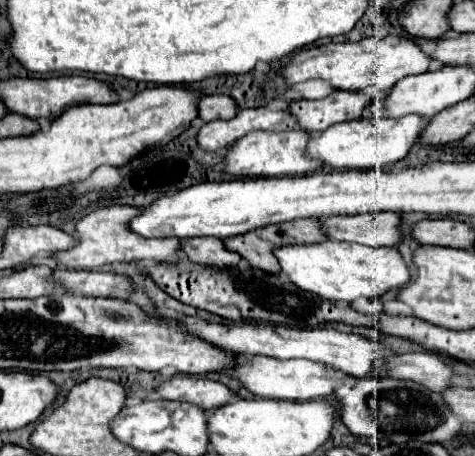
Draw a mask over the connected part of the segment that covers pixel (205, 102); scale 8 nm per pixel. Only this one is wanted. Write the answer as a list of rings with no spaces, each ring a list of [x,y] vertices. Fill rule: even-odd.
[[[211,94],[199,100],[199,118],[203,122],[229,120],[235,116],[235,100],[225,94]]]

